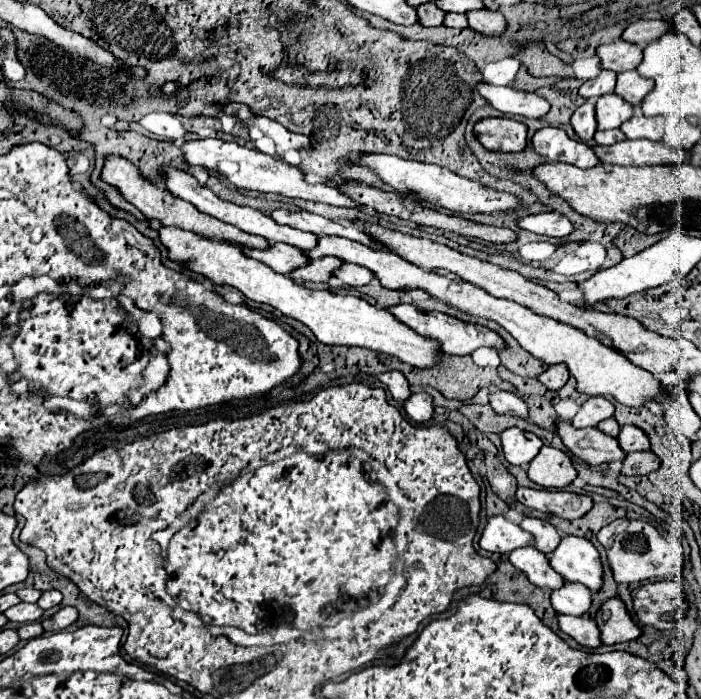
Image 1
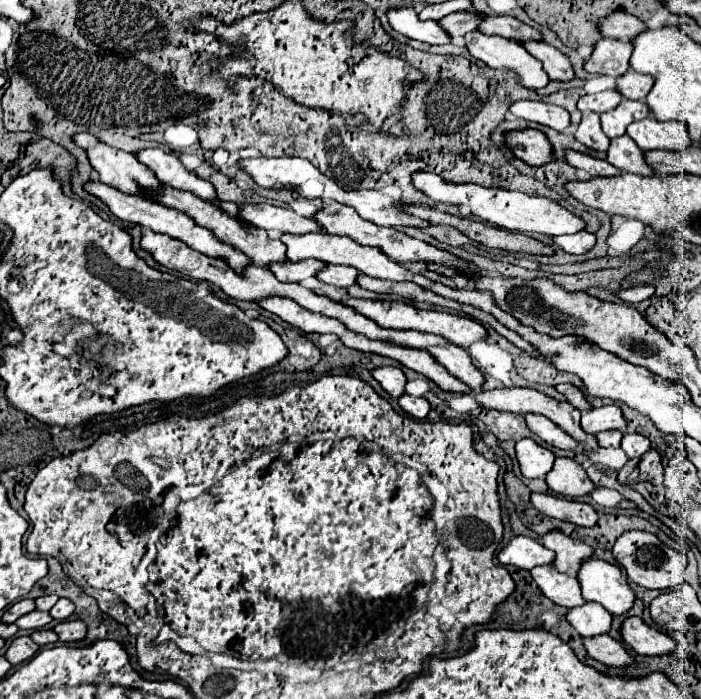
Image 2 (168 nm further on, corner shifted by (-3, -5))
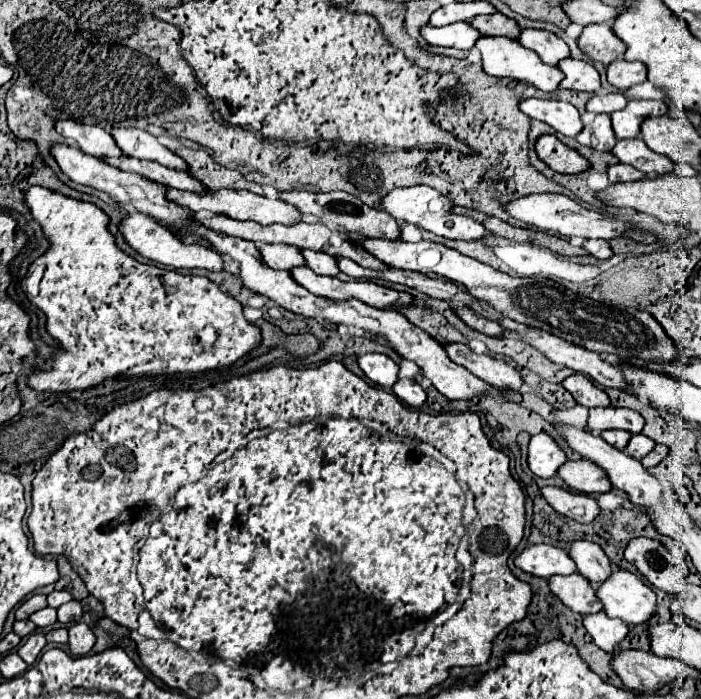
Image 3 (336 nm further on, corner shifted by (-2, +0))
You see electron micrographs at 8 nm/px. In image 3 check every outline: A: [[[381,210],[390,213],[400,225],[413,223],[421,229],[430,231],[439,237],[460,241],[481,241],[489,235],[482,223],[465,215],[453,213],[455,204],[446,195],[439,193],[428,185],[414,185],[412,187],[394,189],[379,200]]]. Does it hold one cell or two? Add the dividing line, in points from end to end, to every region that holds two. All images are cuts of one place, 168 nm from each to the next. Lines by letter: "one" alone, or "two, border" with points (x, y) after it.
A: one

